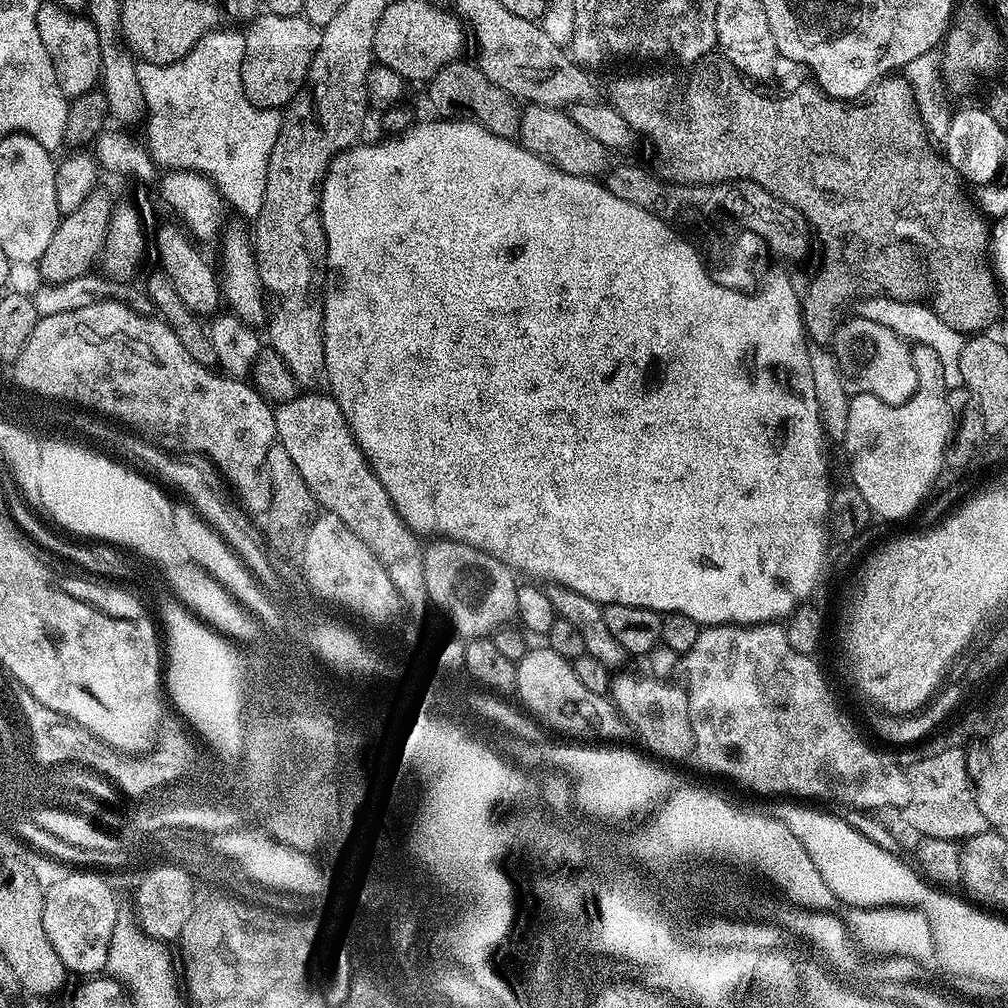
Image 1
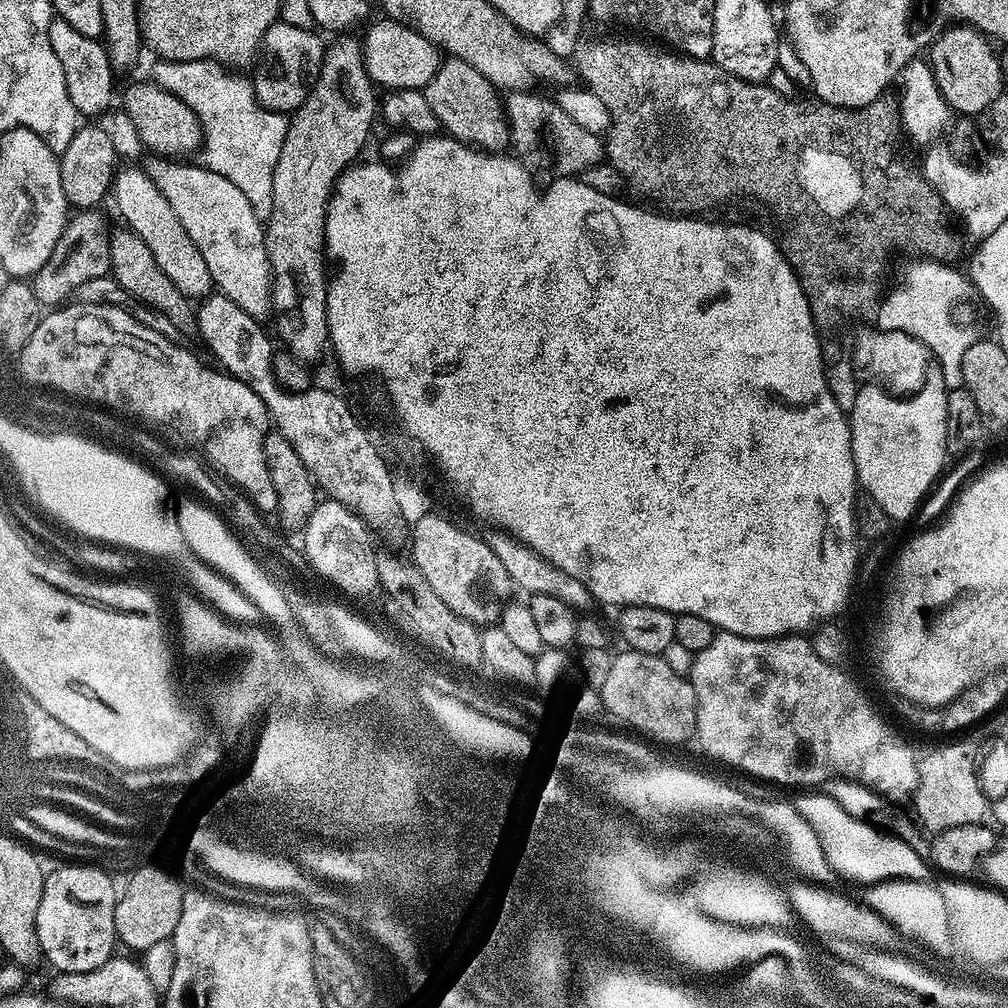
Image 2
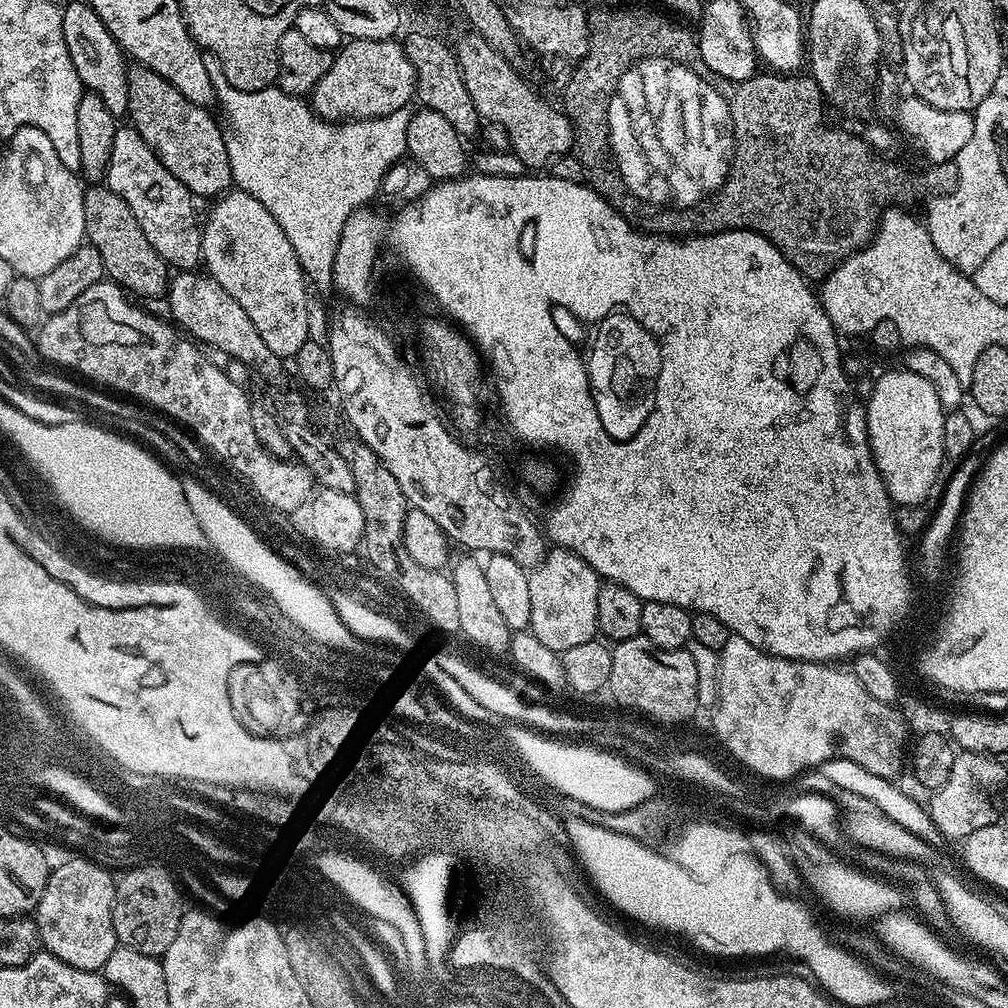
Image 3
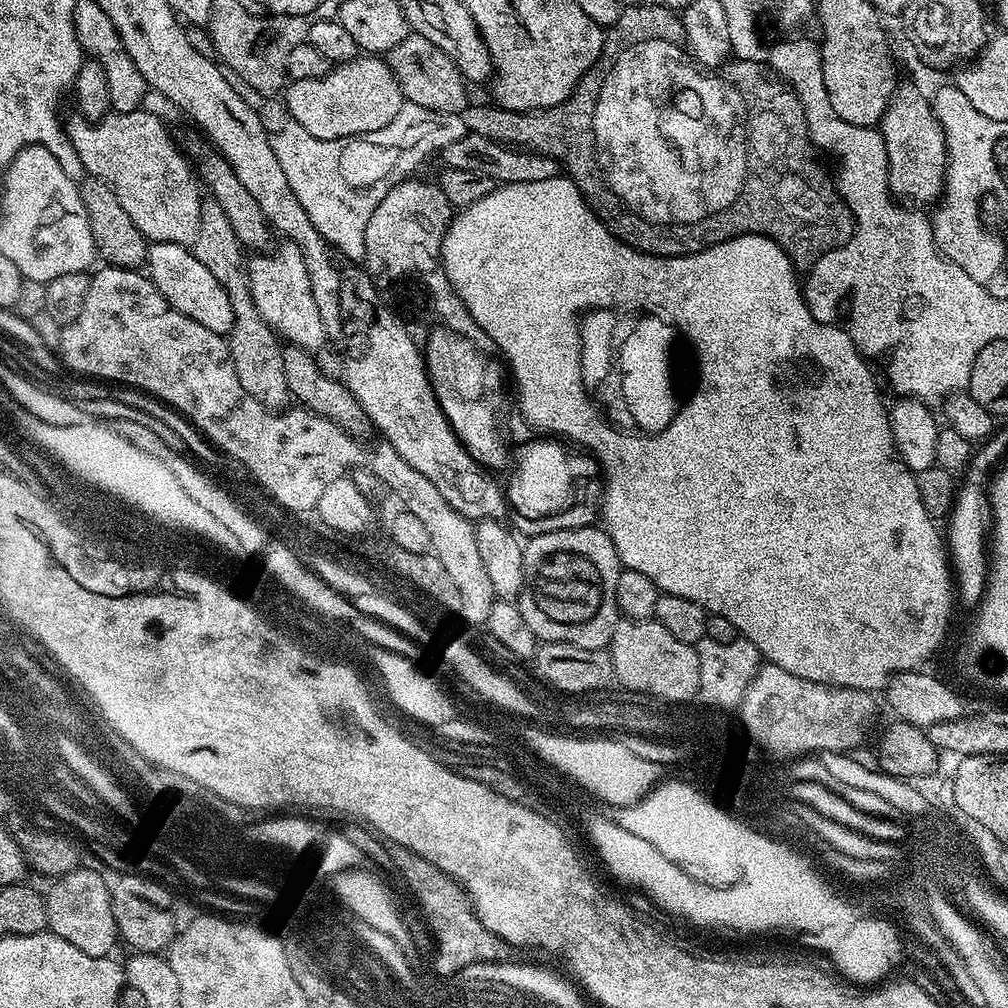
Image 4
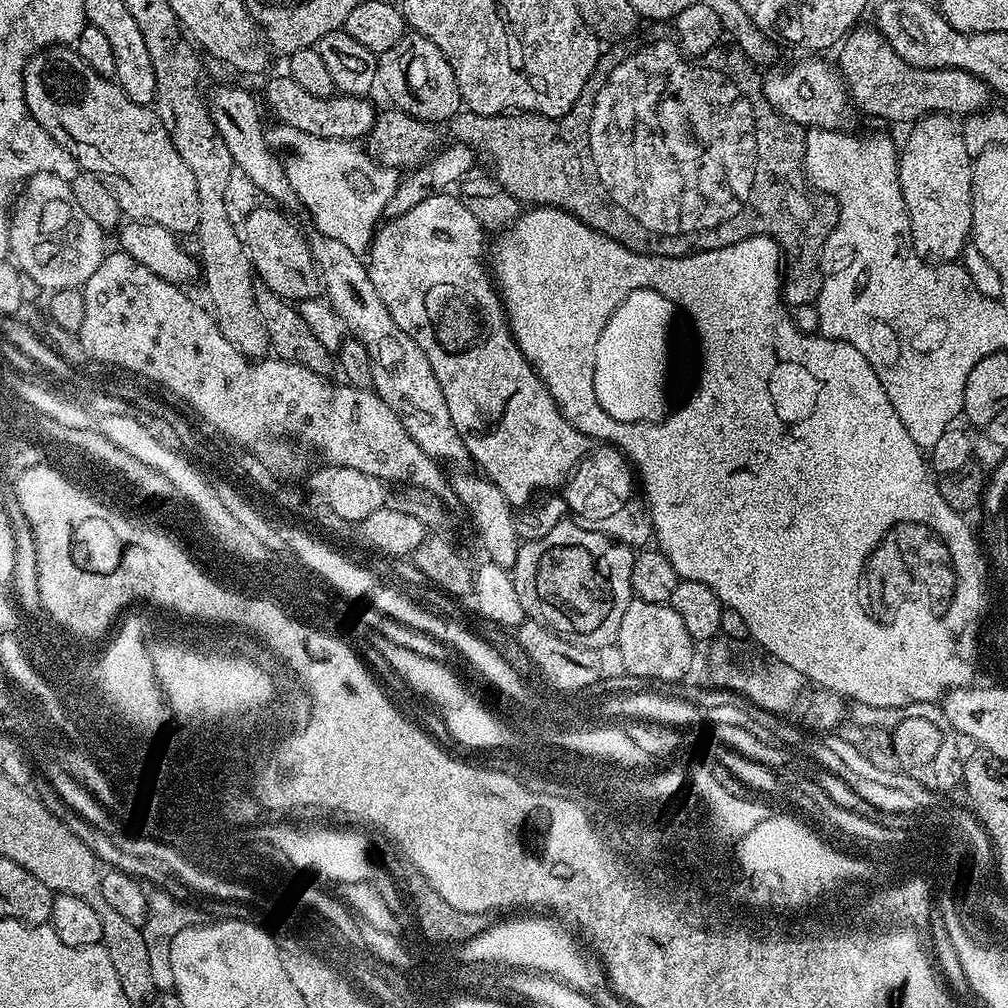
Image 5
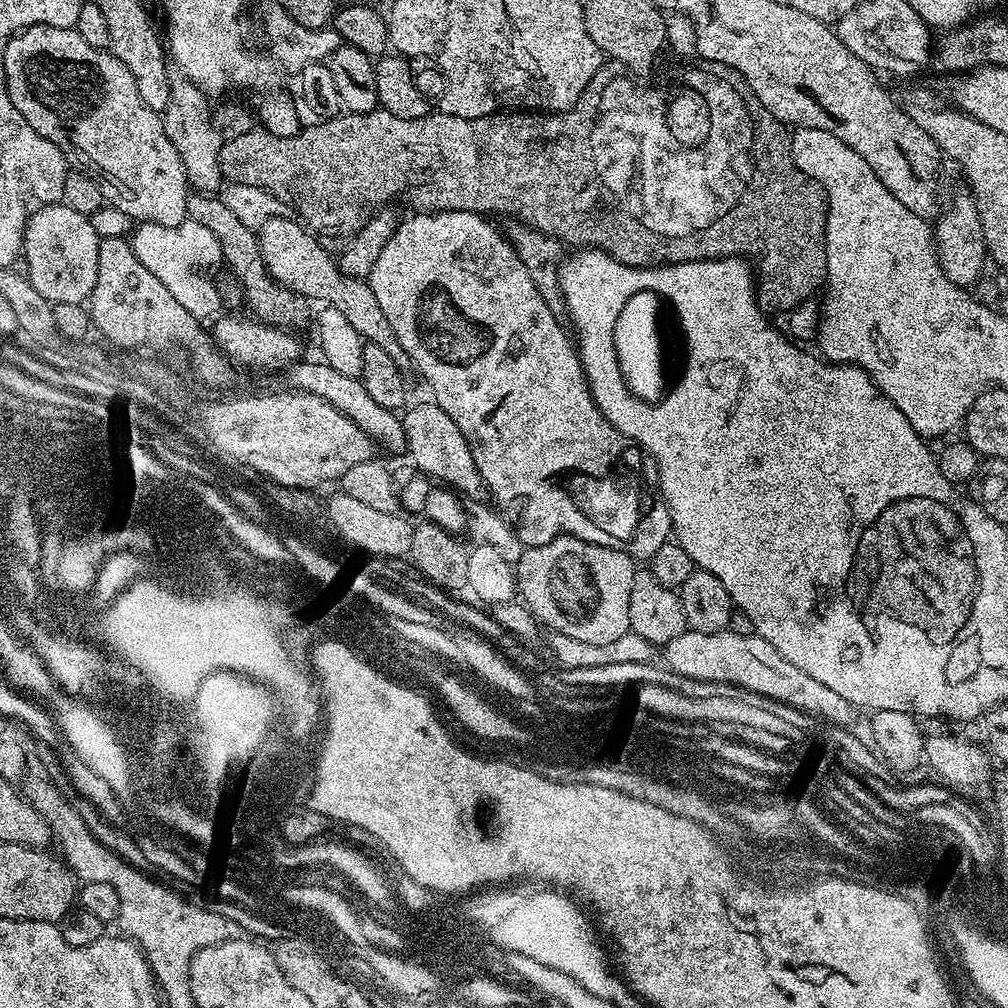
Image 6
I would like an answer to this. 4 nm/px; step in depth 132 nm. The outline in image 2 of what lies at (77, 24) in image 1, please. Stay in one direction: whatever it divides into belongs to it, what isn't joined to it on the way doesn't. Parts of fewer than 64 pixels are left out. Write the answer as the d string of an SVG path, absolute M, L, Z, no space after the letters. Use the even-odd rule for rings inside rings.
M59 18L53 19L50 26L50 44L58 62L62 62L62 74L66 74L66 90L70 102L74 102L77 113L84 118L100 118L112 104L112 75L114 69L108 61L108 49L95 36L78 34L70 22Z

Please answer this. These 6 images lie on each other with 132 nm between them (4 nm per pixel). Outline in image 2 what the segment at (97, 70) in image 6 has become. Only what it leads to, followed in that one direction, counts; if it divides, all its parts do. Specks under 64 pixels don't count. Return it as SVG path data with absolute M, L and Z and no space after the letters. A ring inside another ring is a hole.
M121 167L117 171L110 196L111 199L116 199L116 208L124 219L121 221L138 233L146 246L150 246L154 262L158 262L158 266L166 270L166 278L170 278L170 282L174 282L174 286L178 286L184 296L203 298L213 291L210 270L202 259L202 253L190 238L190 234L182 228L178 214L174 214L174 206L170 206L170 202L166 200L166 194L162 194L162 190L143 167Z

